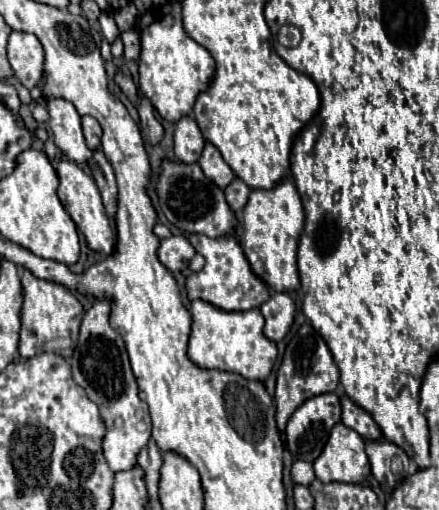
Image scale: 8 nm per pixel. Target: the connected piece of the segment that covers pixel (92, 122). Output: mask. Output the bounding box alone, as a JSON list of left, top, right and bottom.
[81,116,103,150]

